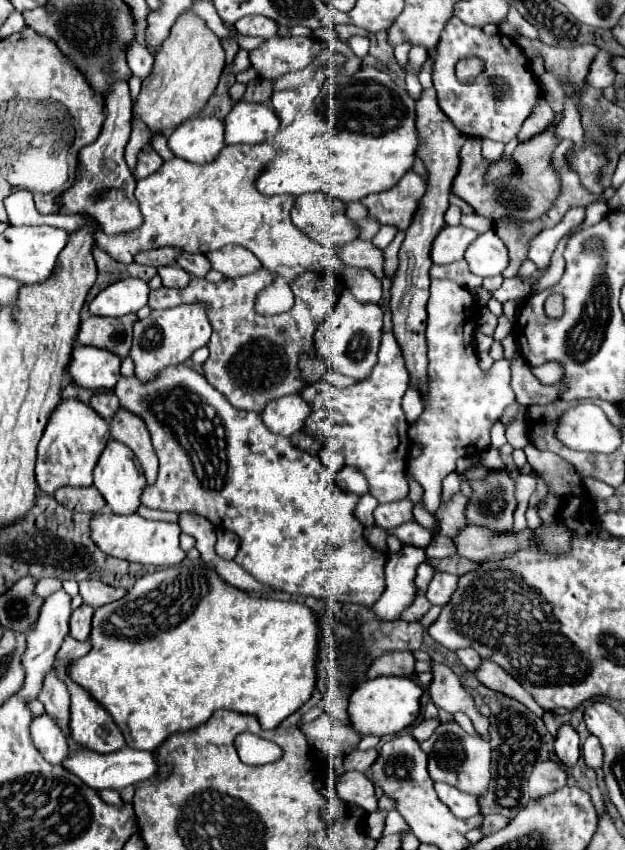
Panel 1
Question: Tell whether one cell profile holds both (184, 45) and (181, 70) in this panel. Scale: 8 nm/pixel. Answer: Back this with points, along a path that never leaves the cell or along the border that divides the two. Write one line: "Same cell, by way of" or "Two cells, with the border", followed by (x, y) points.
Same cell, by way of (189, 56)

